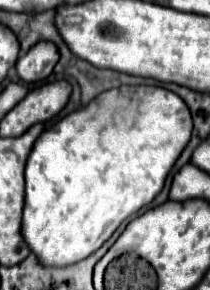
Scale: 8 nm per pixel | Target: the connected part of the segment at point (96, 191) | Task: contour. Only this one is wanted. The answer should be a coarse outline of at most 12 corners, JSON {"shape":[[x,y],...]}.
{"shape":[[104,91],[26,163],[22,235],[86,259],[162,191],[192,115]]}

